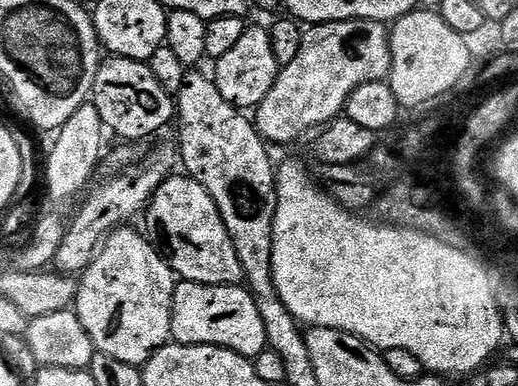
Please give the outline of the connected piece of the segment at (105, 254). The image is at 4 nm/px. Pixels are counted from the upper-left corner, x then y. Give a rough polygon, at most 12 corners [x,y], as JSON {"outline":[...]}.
{"outline":[[114,229],[77,281],[97,353],[141,367],[170,340],[178,278]]}

